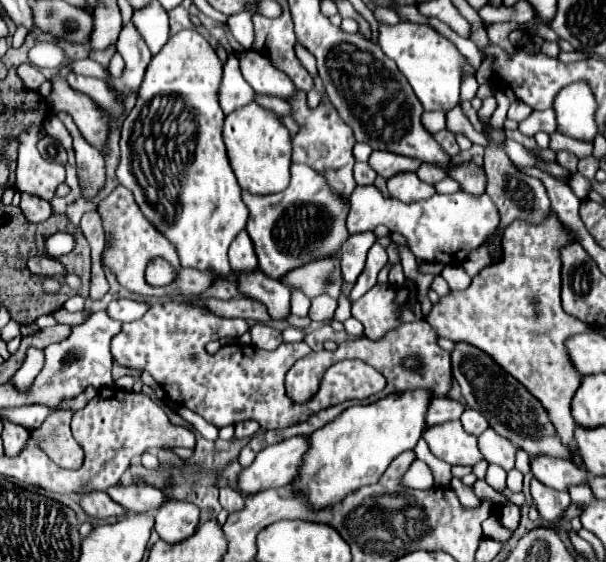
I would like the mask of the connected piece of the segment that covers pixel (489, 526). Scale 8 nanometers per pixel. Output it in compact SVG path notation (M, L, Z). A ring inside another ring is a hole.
M491 513L483 521L483 535L487 539L493 539L493 541L509 541L513 537L513 529L507 529L501 523L501 515L499 513Z

